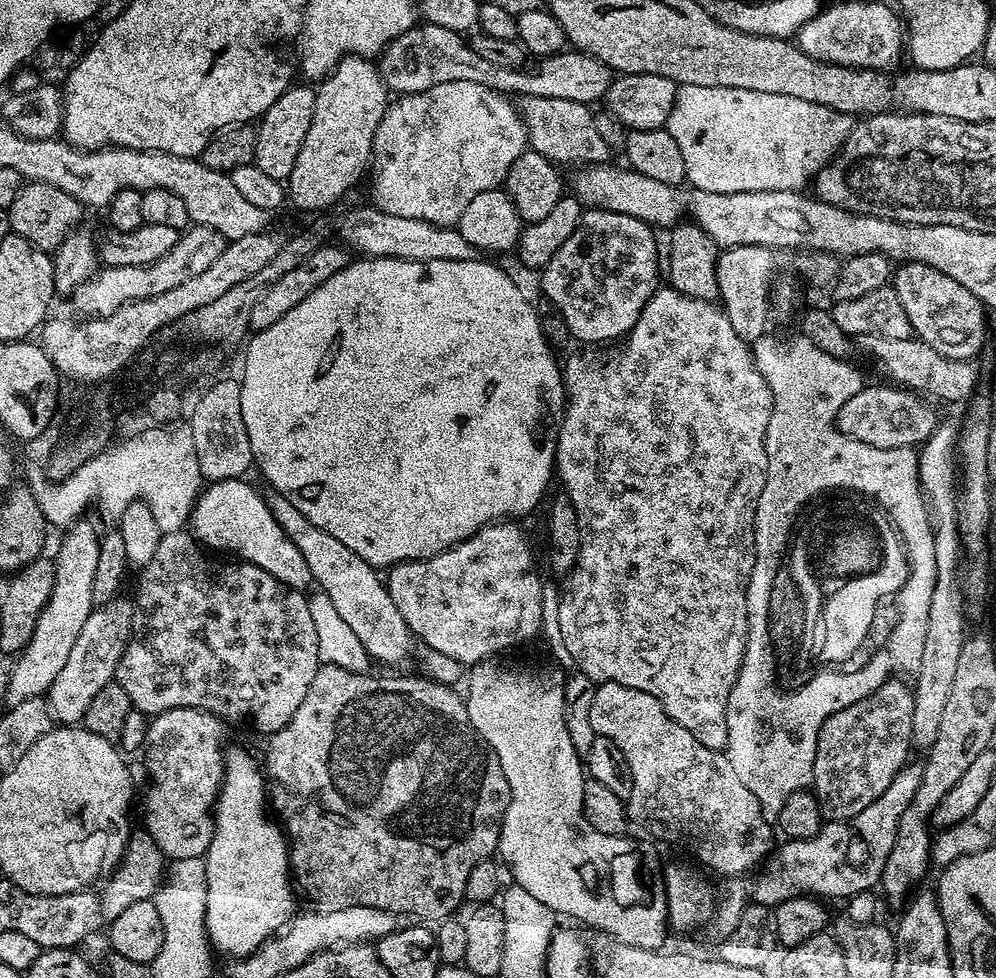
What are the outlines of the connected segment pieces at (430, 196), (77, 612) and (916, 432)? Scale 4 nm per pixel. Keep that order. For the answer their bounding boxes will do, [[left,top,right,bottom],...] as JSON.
[[372,80,530,226],[7,518,101,703],[836,383,938,449]]

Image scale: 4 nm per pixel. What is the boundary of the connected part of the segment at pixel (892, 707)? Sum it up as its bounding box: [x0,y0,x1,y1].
[812,678,914,821]

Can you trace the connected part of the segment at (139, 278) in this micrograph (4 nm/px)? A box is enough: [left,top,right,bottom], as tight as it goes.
[71,230,226,318]

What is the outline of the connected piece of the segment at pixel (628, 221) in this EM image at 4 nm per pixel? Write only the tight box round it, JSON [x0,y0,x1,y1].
[542,206,662,344]

